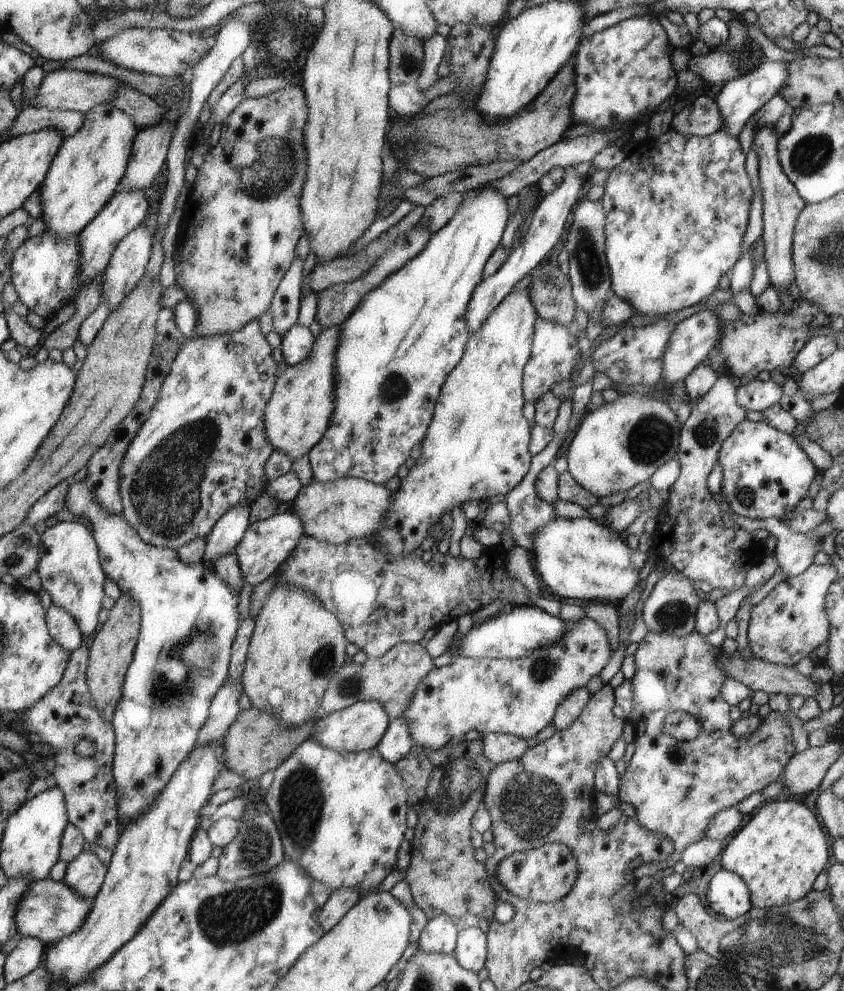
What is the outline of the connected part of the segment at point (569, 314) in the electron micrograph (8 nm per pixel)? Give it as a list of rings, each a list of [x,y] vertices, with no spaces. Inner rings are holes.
[[[548,260],[538,264],[538,266],[534,267],[530,272],[531,281],[527,289],[540,318],[569,325],[572,324],[572,320],[574,320],[576,304],[574,304],[574,300],[572,300],[573,292],[570,292],[568,275],[562,274],[562,272],[558,270],[558,267],[556,264],[550,264]]]

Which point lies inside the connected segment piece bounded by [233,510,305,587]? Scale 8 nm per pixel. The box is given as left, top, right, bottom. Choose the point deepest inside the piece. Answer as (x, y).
(266, 544)

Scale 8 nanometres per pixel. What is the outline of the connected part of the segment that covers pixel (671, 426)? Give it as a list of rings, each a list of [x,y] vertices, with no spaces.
[[[633,392],[618,395],[614,402],[608,402],[594,412],[587,412],[562,453],[567,458],[567,471],[572,473],[574,480],[588,492],[593,492],[594,496],[603,498],[616,492],[626,492],[648,480],[662,464],[676,457],[678,436],[681,436],[681,430],[676,414],[666,402],[662,402],[662,398],[654,394]]]

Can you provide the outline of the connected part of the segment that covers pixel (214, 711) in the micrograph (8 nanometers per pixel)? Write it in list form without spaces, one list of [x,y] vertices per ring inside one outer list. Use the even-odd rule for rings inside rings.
[[[240,681],[234,684],[224,684],[213,699],[209,708],[209,718],[205,726],[201,728],[197,738],[197,746],[221,741],[228,730],[232,729],[233,722],[240,714],[241,708],[238,698],[242,696]]]

